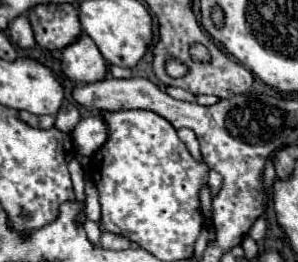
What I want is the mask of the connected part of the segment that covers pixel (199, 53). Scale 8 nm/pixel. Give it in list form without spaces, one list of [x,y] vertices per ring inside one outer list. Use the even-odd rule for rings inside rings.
[[[192,43],[190,45],[190,55],[192,55],[194,61],[200,61],[200,63],[208,63],[210,61],[210,53],[202,43]]]

